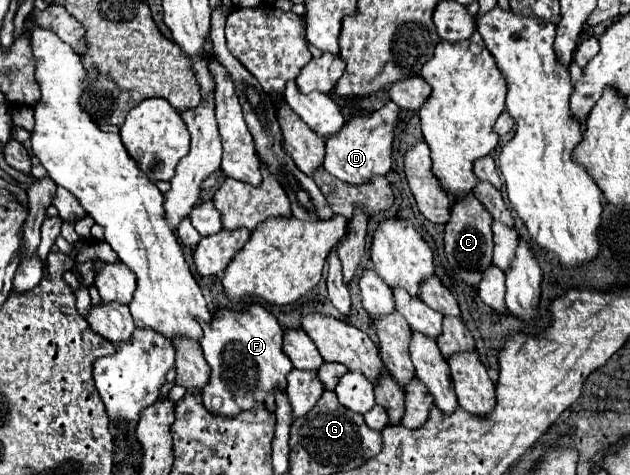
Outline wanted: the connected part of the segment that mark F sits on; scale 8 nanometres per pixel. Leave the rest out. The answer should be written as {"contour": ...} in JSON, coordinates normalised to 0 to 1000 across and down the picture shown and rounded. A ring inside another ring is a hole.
{"contour":[[[397,640],[384,657],[343,657],[337,682],[324,682],[321,691],[324,707],[317,728],[337,775],[333,804],[321,821],[321,842],[333,872],[371,880],[406,851],[419,851],[425,829],[454,825],[454,787],[463,779],[463,762],[448,737],[451,695],[435,661],[413,640]],[[359,754],[368,758],[359,766]]]}

